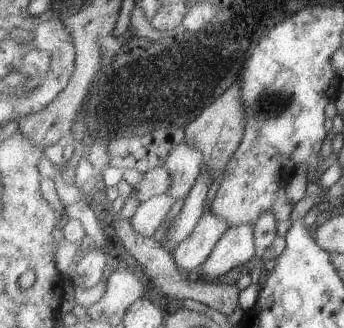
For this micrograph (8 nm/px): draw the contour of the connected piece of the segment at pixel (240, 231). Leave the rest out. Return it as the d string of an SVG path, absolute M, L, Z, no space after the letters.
M254 224L231 227L198 272L203 277L215 280L229 270L249 262L253 256L255 257Z

